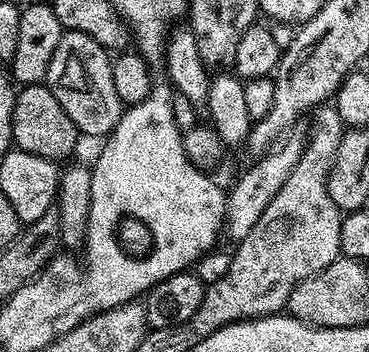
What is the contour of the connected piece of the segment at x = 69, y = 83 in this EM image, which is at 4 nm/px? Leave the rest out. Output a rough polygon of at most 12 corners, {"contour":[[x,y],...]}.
{"contour":[[72,29],[45,84],[80,134],[106,138],[124,111],[112,54]]}

